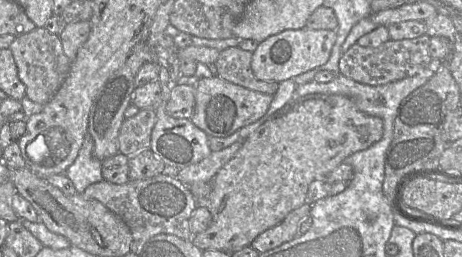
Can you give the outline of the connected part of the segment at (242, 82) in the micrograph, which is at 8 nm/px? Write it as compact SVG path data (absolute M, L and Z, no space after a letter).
M229 47L220 52L215 65L217 76L244 88L274 95L279 83L258 80L251 68L253 54L238 47Z

